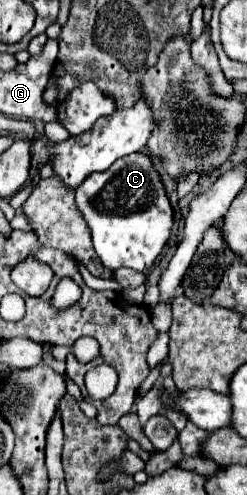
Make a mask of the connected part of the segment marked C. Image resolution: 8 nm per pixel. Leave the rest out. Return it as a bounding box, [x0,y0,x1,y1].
[76,151,174,273]

